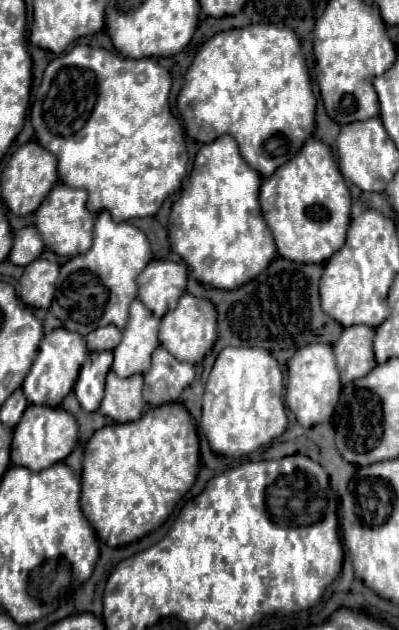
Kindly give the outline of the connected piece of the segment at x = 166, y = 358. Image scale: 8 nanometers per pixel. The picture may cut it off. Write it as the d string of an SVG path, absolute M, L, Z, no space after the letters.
M158 346L152 354L152 366L144 374L144 400L150 406L178 402L182 390L194 382L194 376L196 370L190 362L180 362Z

